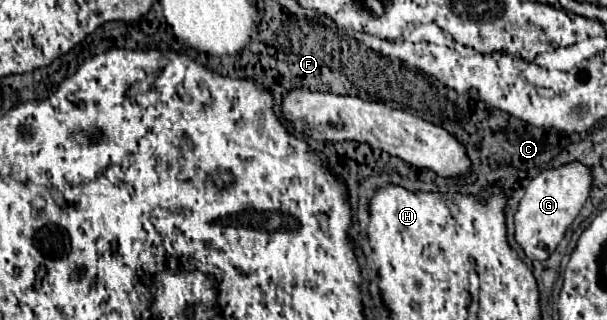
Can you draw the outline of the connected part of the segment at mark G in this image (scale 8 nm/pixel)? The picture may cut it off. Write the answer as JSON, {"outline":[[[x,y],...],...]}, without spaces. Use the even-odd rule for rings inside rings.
{"outline":[[[571,162],[553,170],[543,170],[529,182],[529,186],[525,188],[525,196],[521,198],[515,212],[515,240],[529,260],[543,262],[555,252],[567,228],[573,224],[581,206],[589,198],[589,188],[591,168],[579,162]]]}

